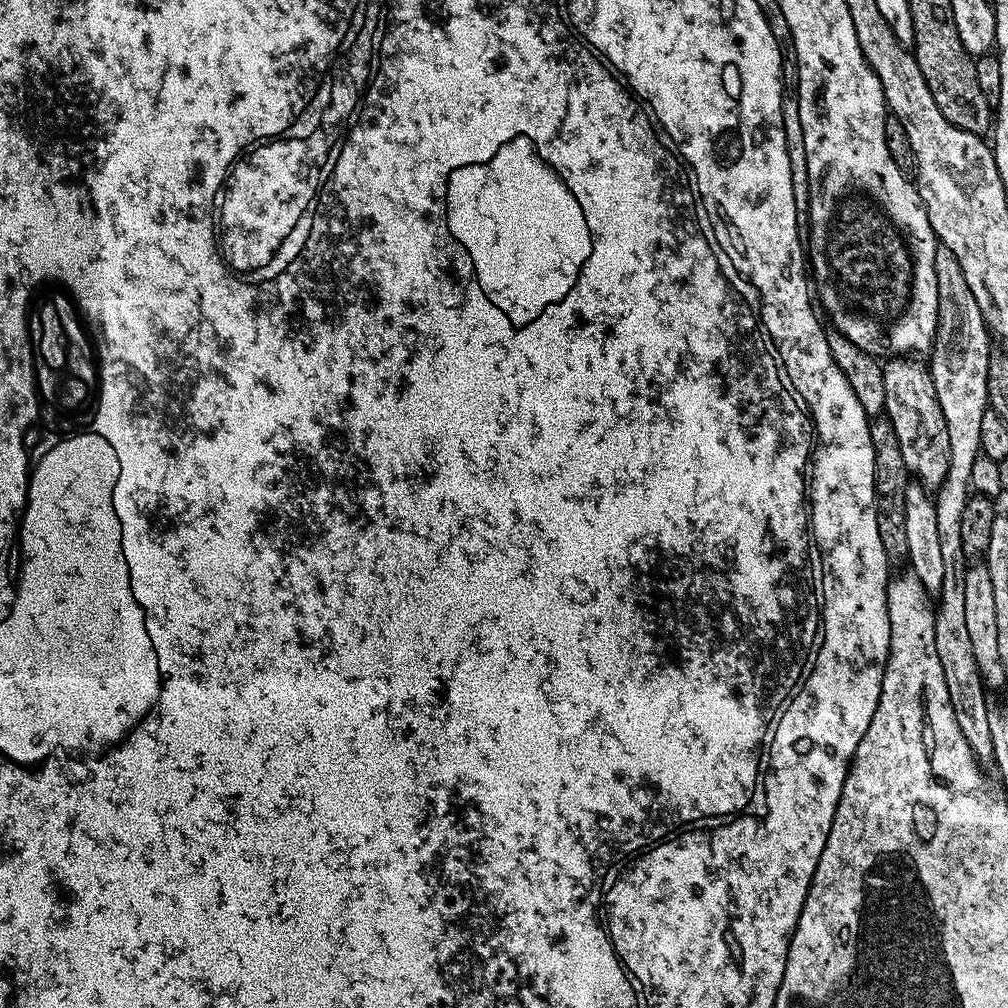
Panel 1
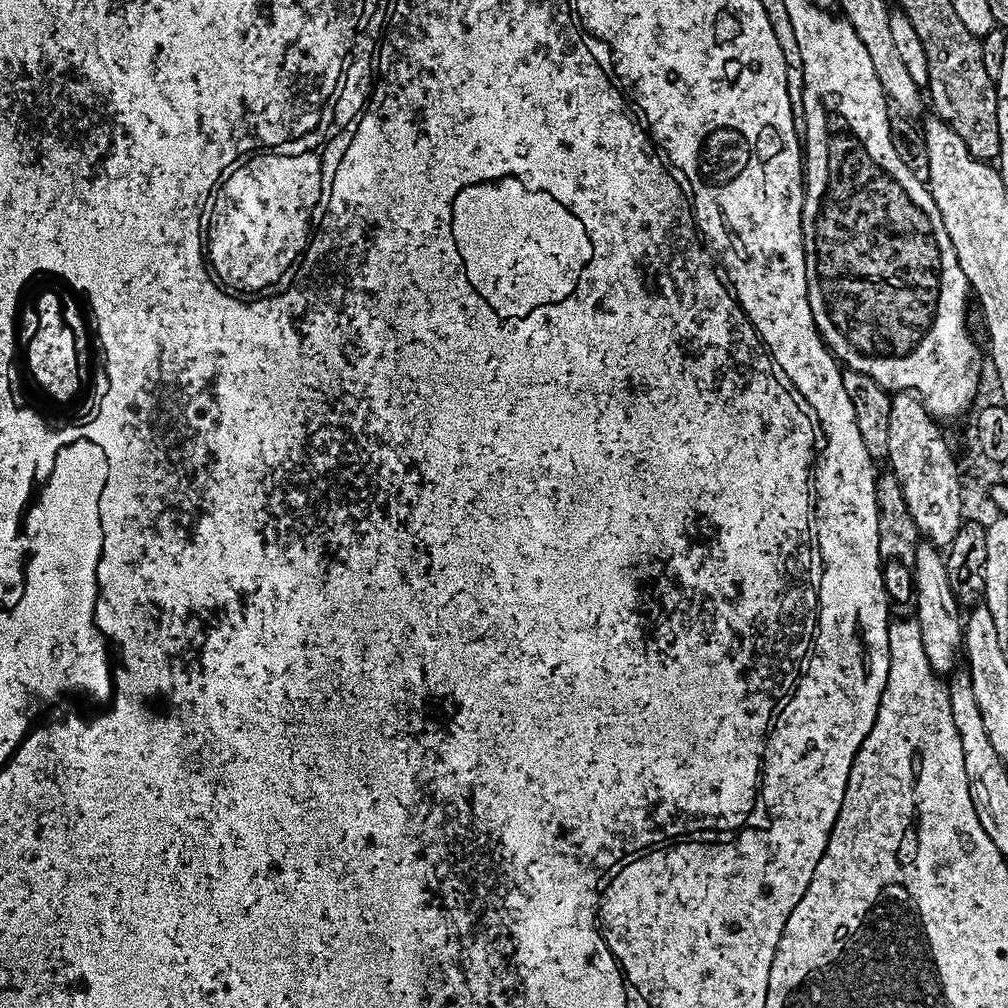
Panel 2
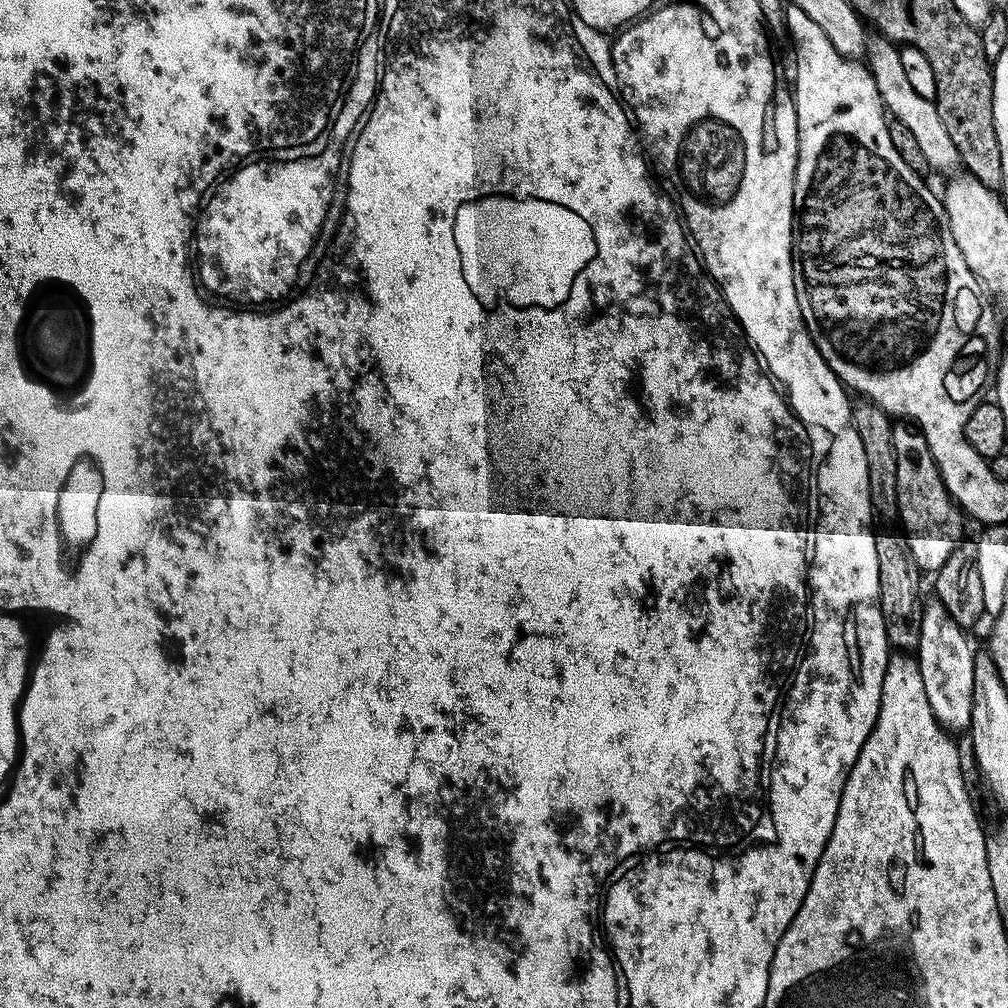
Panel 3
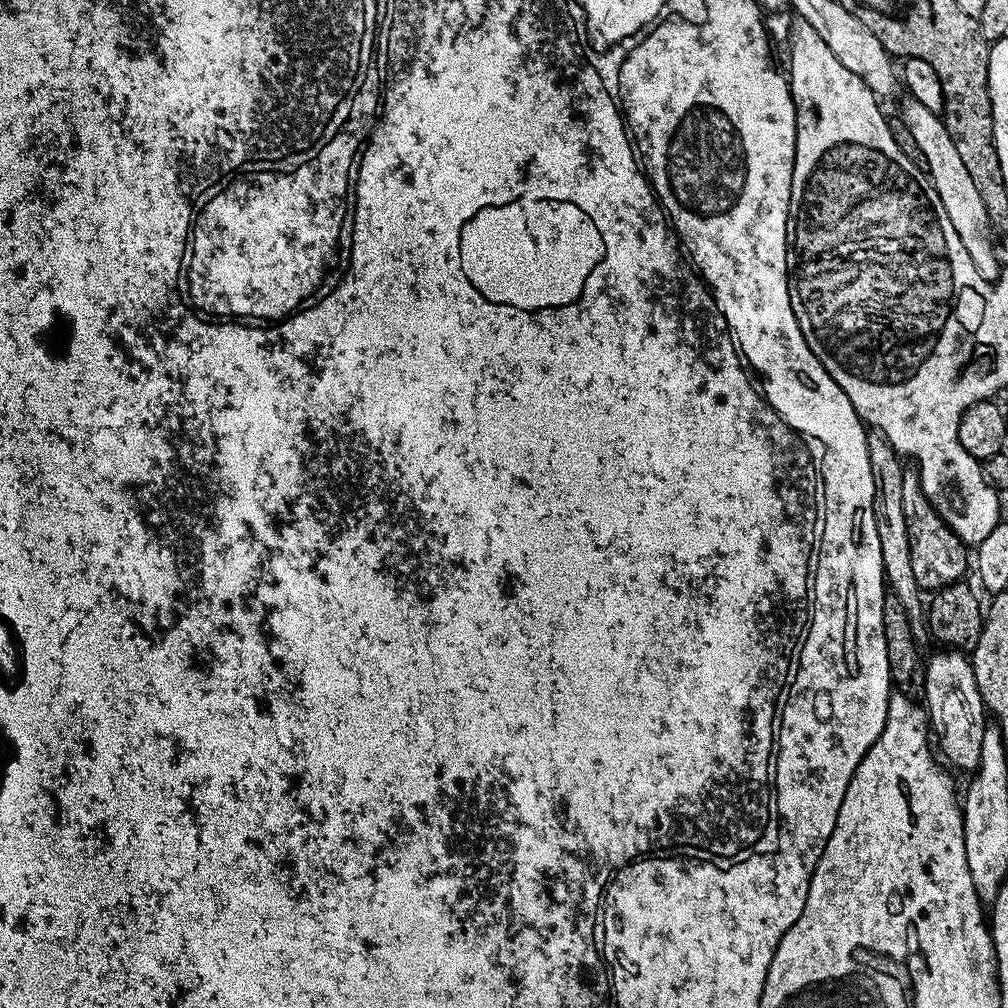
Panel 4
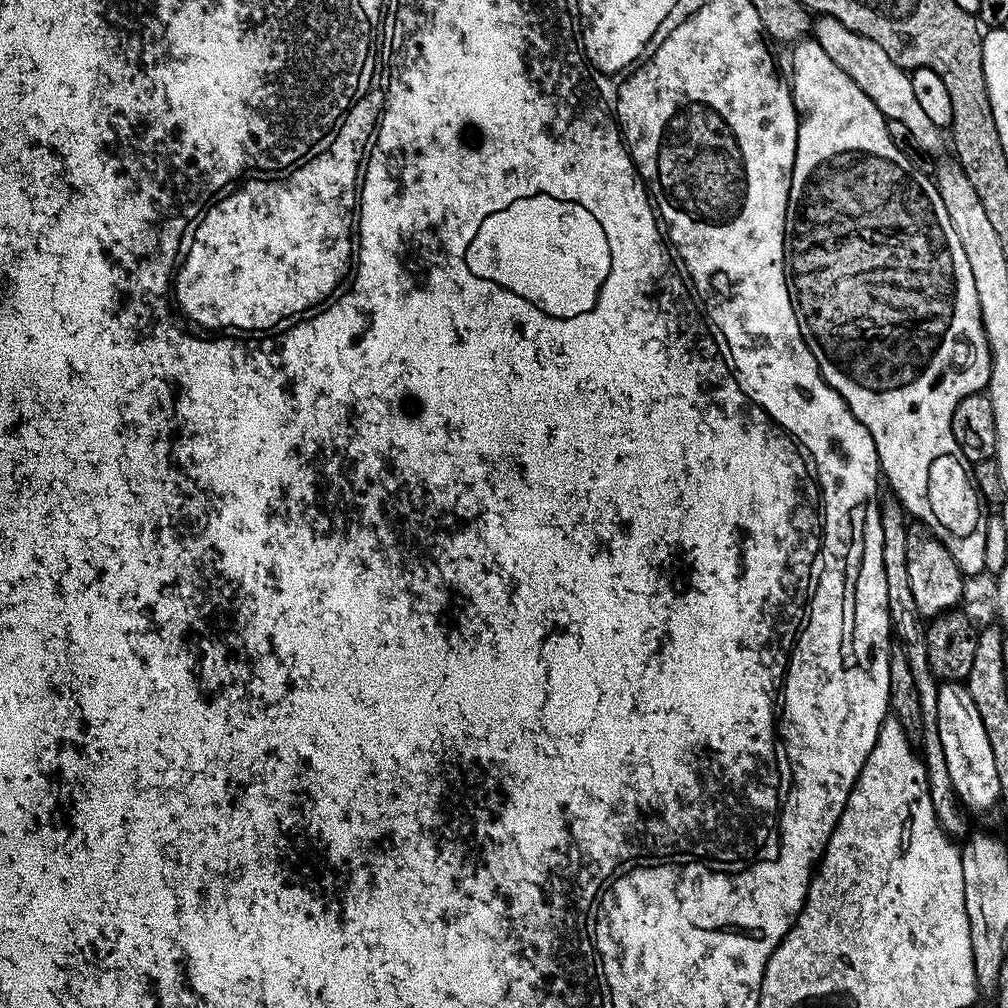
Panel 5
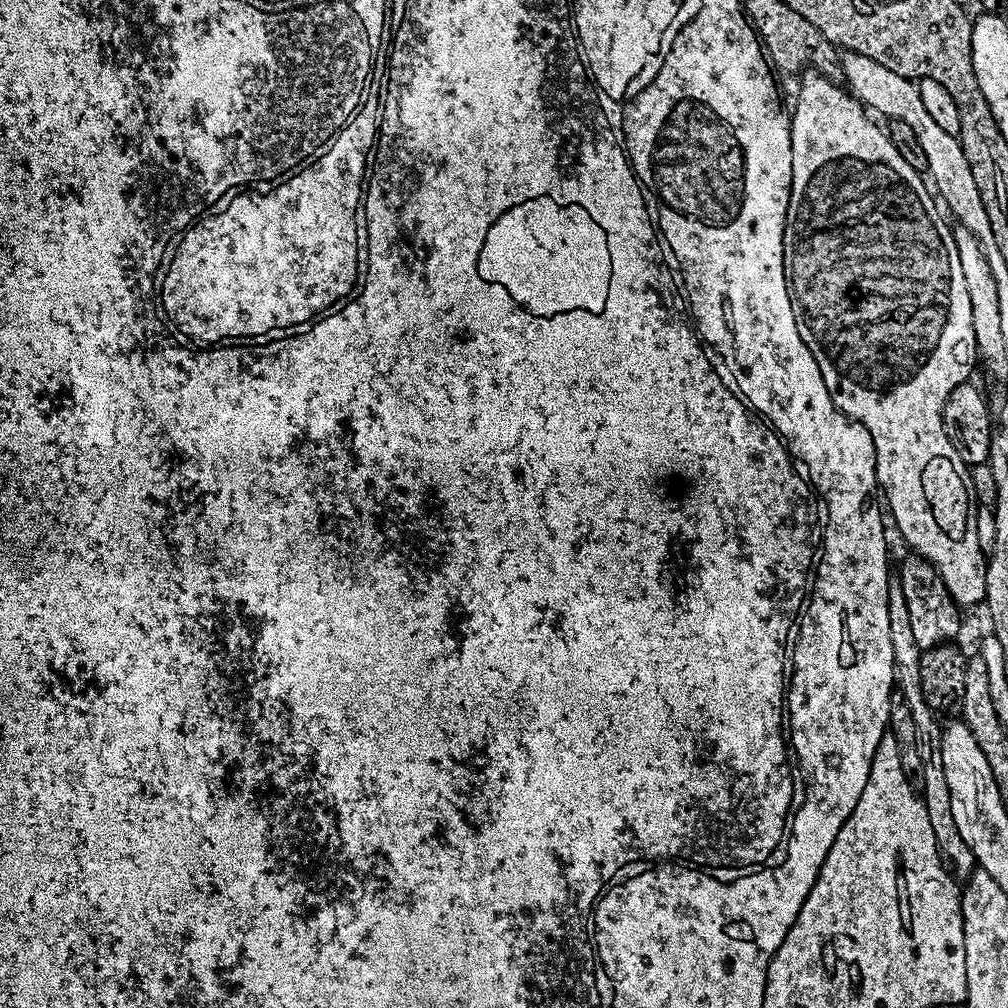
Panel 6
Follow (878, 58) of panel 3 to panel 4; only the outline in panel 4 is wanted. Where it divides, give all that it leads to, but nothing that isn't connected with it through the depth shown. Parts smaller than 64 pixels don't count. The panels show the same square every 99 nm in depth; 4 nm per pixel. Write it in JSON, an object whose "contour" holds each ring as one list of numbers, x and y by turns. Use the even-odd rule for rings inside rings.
{"contour":[[911,98,905,101,902,117,906,126,910,128,911,136,918,142,919,149,923,151,923,156,927,157,928,179,932,181,934,190,938,190,938,198,942,198,942,207,950,217,958,238,962,238,962,246,966,246,966,254,970,254,974,270,978,270,978,274,982,274,984,280,997,280,1002,262,996,257,996,248,988,238,990,225,986,206,982,206,982,198,974,187,974,181,970,179,970,174,958,155,958,149,954,147,954,138,950,138,950,130,946,130,943,119,937,113,926,110,922,102]]}

